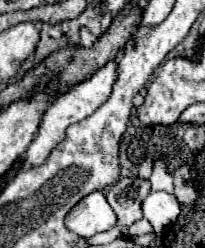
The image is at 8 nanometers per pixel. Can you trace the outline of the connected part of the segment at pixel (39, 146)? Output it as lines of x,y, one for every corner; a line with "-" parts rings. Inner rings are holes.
110,61
110,63
106,63
102,69
98,69
90,79
86,79
86,81
74,85
72,89
68,89
66,93
58,95
58,97
48,105
48,109
46,109
46,113
44,113
44,119
42,119
42,125
40,125
40,131
38,131
36,139
32,141
32,145
28,147
28,151
24,153
24,165
22,165
22,169
30,169
30,167
34,167
34,165
44,163
44,159
46,159
48,153
56,147
56,143
60,143
60,141
64,139
66,127
72,125
72,123
78,123
78,121
82,121
82,119
86,119
88,115
92,115
92,113
106,101
106,97
108,97
110,91
112,91
114,81
116,81
116,63

